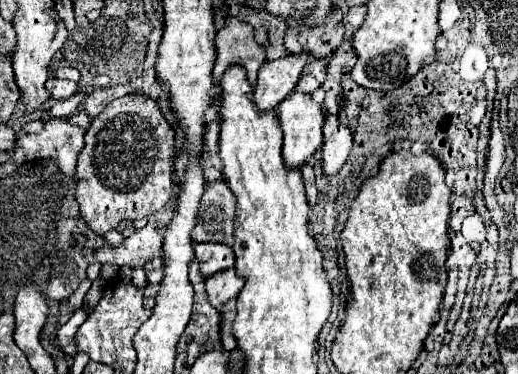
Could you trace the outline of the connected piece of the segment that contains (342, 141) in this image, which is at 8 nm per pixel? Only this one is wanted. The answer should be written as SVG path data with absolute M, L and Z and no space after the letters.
M327 118L323 126L325 142L323 142L323 174L335 176L341 166L347 162L353 136L347 126L343 126L337 118Z

